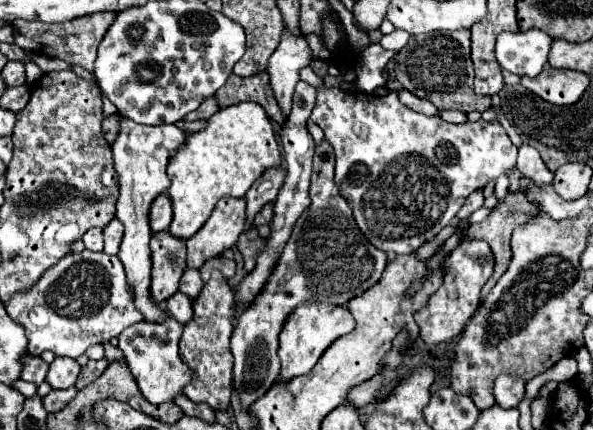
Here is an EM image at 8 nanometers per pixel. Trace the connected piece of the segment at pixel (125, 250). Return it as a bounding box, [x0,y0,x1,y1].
[112,119,186,323]

